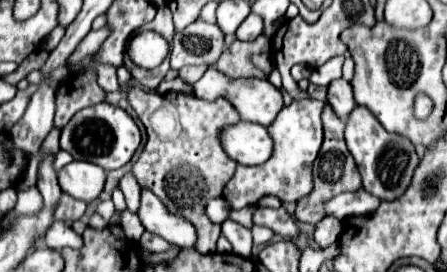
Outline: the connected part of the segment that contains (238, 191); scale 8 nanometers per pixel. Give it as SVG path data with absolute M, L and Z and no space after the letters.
M298 100L282 108L276 120L268 126L268 134L274 142L274 152L268 162L256 166L238 166L236 174L224 188L224 198L234 210L254 206L262 196L278 196L282 202L298 202L308 196L314 188L312 184L312 162L318 156L322 144L322 114L324 102L320 100Z

